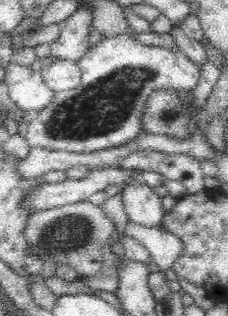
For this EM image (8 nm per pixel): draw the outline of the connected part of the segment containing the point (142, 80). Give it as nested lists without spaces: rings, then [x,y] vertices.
[[[128,33],[117,34],[113,38],[101,36],[101,42],[88,47],[86,53],[78,58],[76,63],[82,74],[79,86],[55,93],[55,98],[47,108],[33,113],[24,137],[30,148],[40,146],[51,150],[88,153],[125,146],[126,142],[133,140],[139,133],[149,133],[142,128],[140,118],[145,112],[149,96],[155,90],[176,90],[178,94],[193,94],[200,76],[200,67],[178,47],[177,51],[171,51],[164,47],[141,44],[133,36],[128,36]]]

